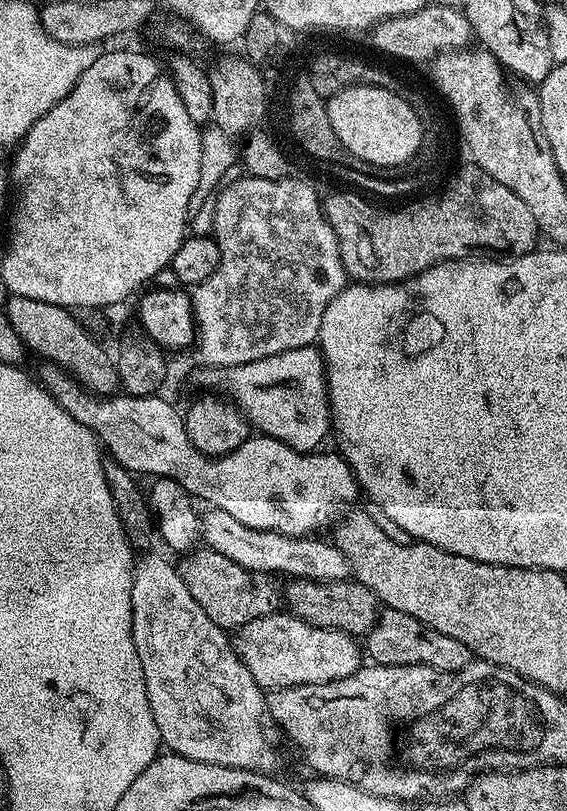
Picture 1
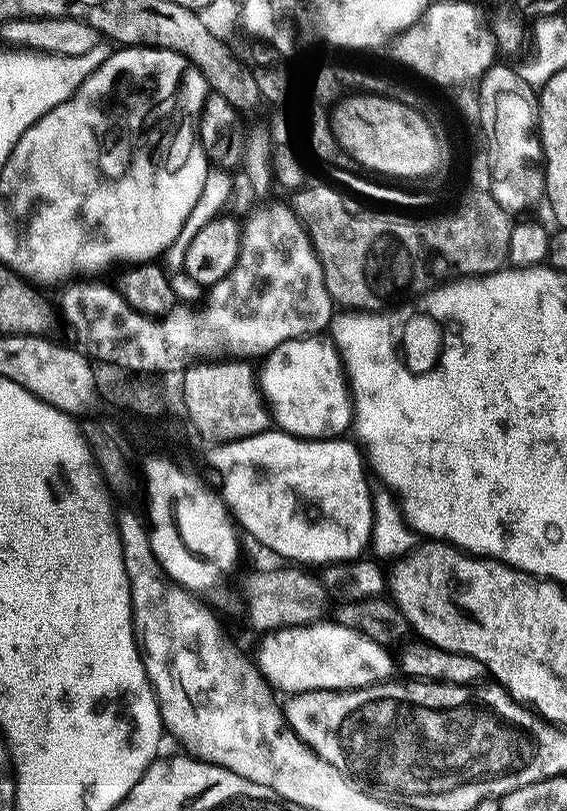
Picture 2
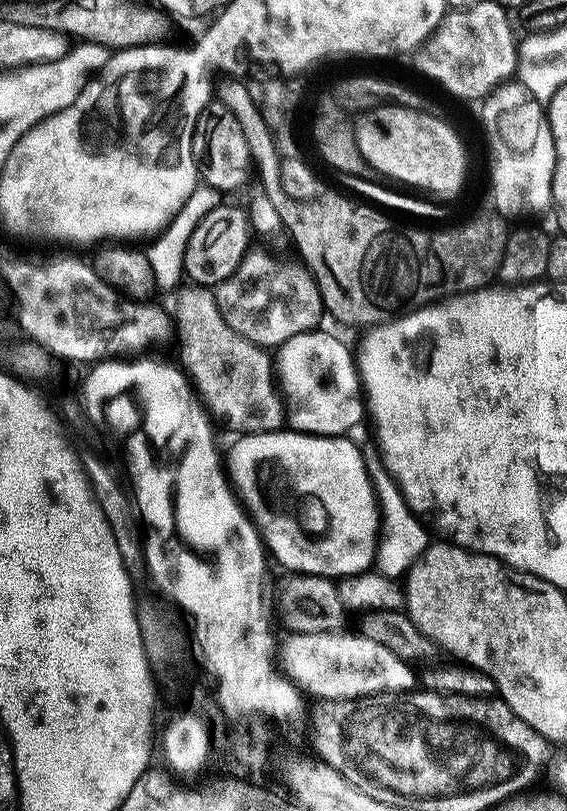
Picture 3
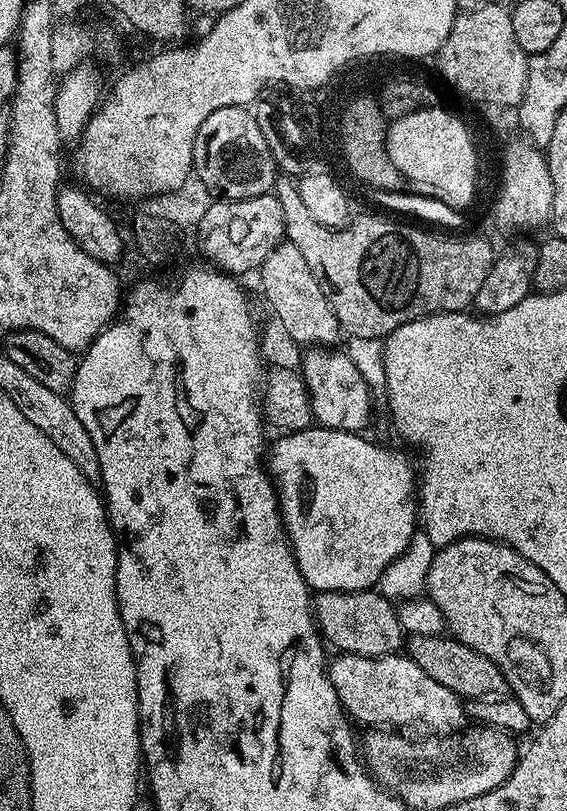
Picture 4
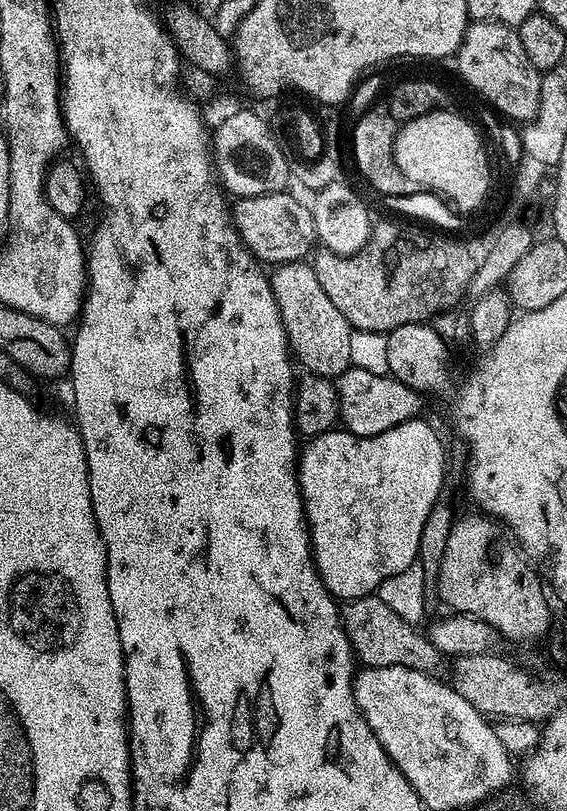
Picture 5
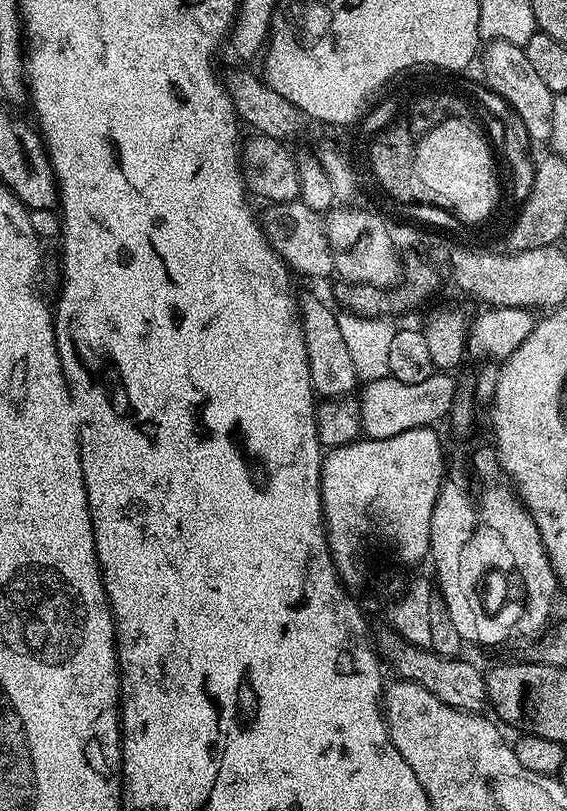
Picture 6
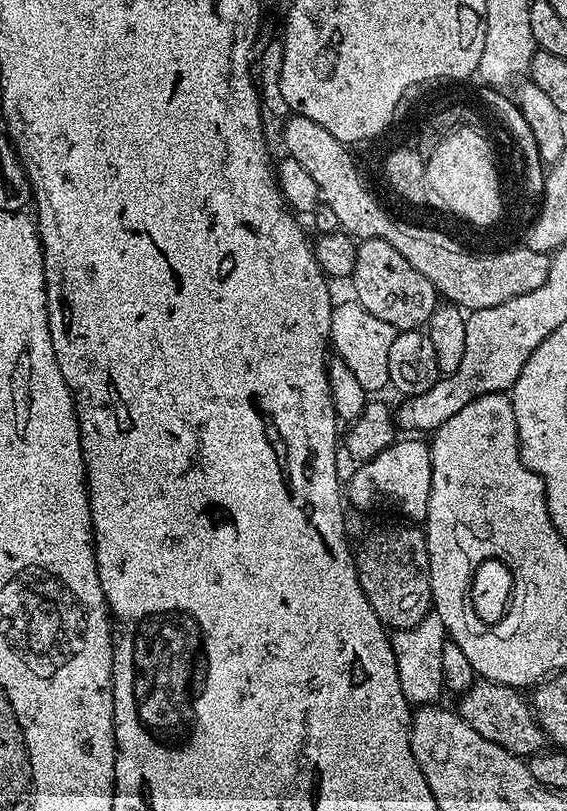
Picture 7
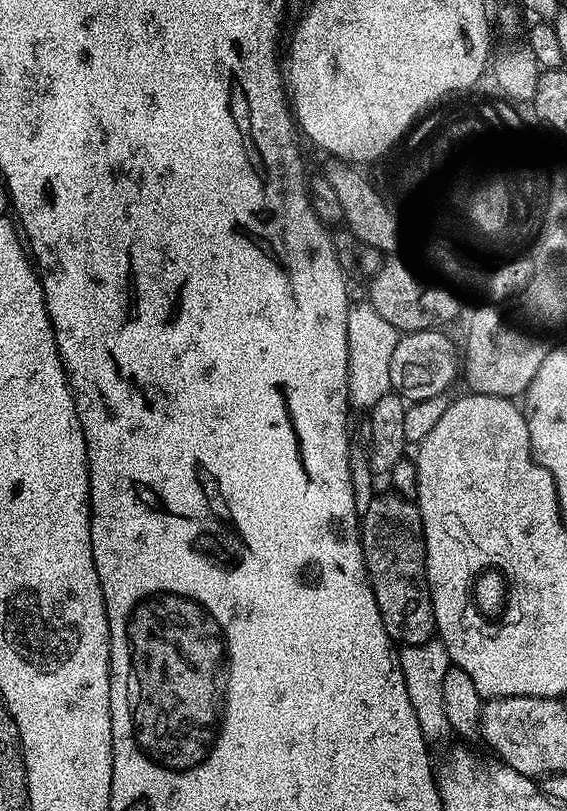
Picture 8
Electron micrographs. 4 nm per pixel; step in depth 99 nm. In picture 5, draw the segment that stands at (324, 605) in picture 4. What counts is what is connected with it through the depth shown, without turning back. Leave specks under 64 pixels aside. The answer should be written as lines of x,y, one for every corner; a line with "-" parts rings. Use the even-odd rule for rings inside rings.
379,595
363,596
357,600
347,601
342,608
342,619
344,621
344,629
352,643
352,650
356,654
357,661
361,665
377,668
378,666
406,666
410,670
418,670
427,676
439,677
440,671
444,668
445,657
441,655
429,637
417,625
406,622
406,618
398,618
398,614
394,614
394,610
390,610
390,606
386,606
386,602
382,602

